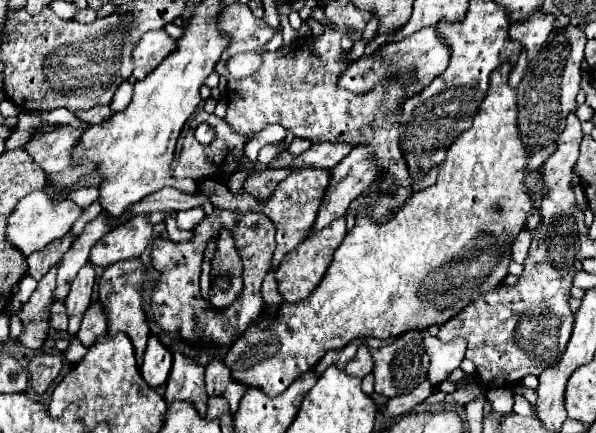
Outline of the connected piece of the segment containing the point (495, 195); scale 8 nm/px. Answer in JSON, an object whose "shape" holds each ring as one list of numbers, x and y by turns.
{"shape":[[504,63,500,65,494,73,492,73,492,83,490,83,490,89,488,89,488,95,484,97,484,101,480,103,480,109,478,113,474,115,474,121,472,121,472,127,466,129,464,133,460,133,456,137,456,141,450,145,450,149,446,149,446,159,438,165,438,179,434,185,422,189,422,191,416,191,412,193,412,197,408,197,408,201,404,201,404,205,400,205,396,211,392,211,392,205,394,205,394,197,388,195,388,193,378,193,374,197,374,201,356,215,356,225,354,229,344,237,344,241,340,243,340,247,336,249,334,253,334,259,324,275,324,279,320,281,320,285,316,287,316,291,296,303,296,305,286,305,278,311,278,317,262,331,258,333,258,327,248,327,246,333,242,333,234,345,228,349,226,353,226,365,230,367,232,371,232,377,244,385,260,385,268,395,280,395,284,389,288,389,288,385,300,377,304,371,312,369,322,357,326,351,330,349,342,349,344,345,348,345,352,339,362,339,362,337,380,337,380,339,388,339,388,337,398,337,400,333,406,333,406,331,412,331,412,329,426,329,430,325,444,325,446,321,450,321,456,313,460,313,466,305,470,305,472,301,476,301,478,297,482,297,484,293,490,293,494,291,508,275,508,265,512,261,512,241,518,237,518,233,526,227,526,217,528,213,534,209,534,201,532,201,532,193,526,189,526,177,528,177,528,163,530,163,530,151,526,149,526,145,522,143,520,139,520,131,518,131,518,91,510,87,508,83,508,75,512,71,512,65,510,63]]}

